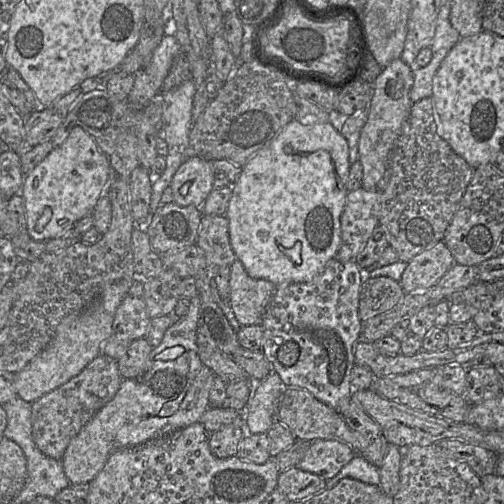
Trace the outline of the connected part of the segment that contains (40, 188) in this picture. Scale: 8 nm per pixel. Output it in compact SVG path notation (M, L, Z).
M81 127L71 129L60 146L54 147L29 174L24 176L20 194L26 211L26 231L35 241L46 242L62 236L79 220L92 214L107 189L109 158Z

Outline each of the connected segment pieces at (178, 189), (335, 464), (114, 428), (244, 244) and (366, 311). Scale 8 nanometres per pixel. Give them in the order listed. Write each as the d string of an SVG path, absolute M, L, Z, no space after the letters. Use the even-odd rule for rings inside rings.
M200 157L186 159L170 183L173 202L179 206L201 207L214 189L214 175L211 160Z
M317 439L305 453L297 467L318 475L325 481L332 479L347 465L356 453L346 443Z
M199 296L190 300L187 313L175 318L161 343L152 349L146 372L139 378L122 380L114 398L70 441L61 459L70 484L90 483L117 451L197 423L209 408L209 393L216 376L198 355L196 334L201 300Z
M294 119L265 147L258 150L241 168L241 173L232 186L232 195L225 216L229 221L229 239L233 252L243 264L247 274L254 279L265 279L275 286L285 282L306 283L313 281L326 264L336 258L341 245L340 217L346 204L347 181L350 170L347 140L330 122L302 125Z
M370 277L361 283L358 315L362 323L390 311L405 295L399 282L390 277Z

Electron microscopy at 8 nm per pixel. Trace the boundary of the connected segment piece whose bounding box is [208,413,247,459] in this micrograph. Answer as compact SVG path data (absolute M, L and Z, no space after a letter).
M243 415L223 429L208 433L208 442L211 453L220 459L236 456L240 441L246 435Z

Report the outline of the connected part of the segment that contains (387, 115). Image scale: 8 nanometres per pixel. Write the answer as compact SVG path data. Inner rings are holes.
M398 58L383 68L373 83L368 119L358 141L358 160L363 168L362 188L367 191L377 190L377 185L384 175L390 154L412 106L410 90L413 82L411 67Z

